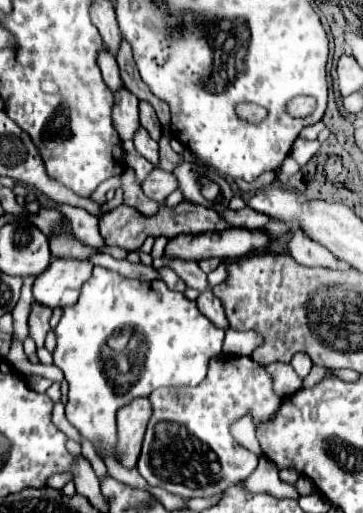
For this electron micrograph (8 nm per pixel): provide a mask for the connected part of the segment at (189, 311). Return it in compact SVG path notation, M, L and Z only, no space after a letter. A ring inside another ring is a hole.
M94 267L92 277L82 285L78 301L62 309L62 319L54 333L54 365L62 369L70 385L66 417L82 437L90 439L94 447L104 447L108 455L114 455L116 411L120 407L136 397L148 397L160 387L200 385L206 379L210 359L222 353L224 343L224 329L210 323L194 301L170 291L162 280L142 283L104 267ZM126 327L146 341L146 351L142 361L118 365L118 359L106 359L102 351L106 341Z

